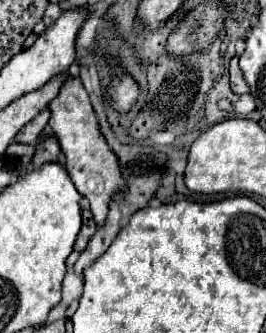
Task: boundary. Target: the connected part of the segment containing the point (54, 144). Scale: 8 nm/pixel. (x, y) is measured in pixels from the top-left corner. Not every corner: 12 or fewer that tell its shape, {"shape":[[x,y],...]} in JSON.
{"shape":[[56,136],[42,138],[34,146],[32,166],[60,160]]}

